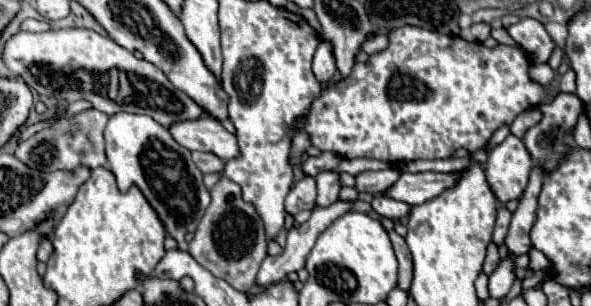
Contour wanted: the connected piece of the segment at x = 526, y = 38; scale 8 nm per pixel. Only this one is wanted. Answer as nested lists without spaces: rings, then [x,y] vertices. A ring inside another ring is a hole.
[[[523,19],[523,21],[507,27],[507,33],[521,47],[525,47],[527,55],[535,63],[545,63],[549,59],[553,47],[555,47],[555,43],[549,37],[549,33],[545,31],[543,23],[539,23],[537,19]]]

